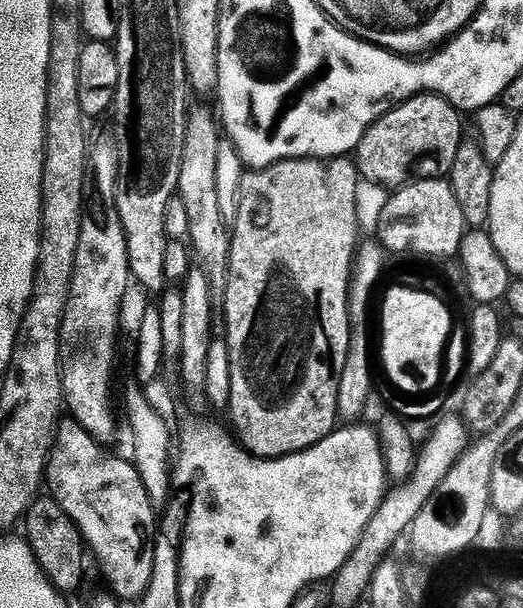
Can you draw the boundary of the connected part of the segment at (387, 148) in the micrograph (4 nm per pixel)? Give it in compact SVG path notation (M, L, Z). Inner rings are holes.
M437 93L414 95L381 115L364 133L356 152L359 172L365 178L367 175L378 183L391 183L391 188L400 188L411 178L410 170L417 165L418 159L433 151L443 151L447 157L457 153L463 124L459 108L446 96Z

